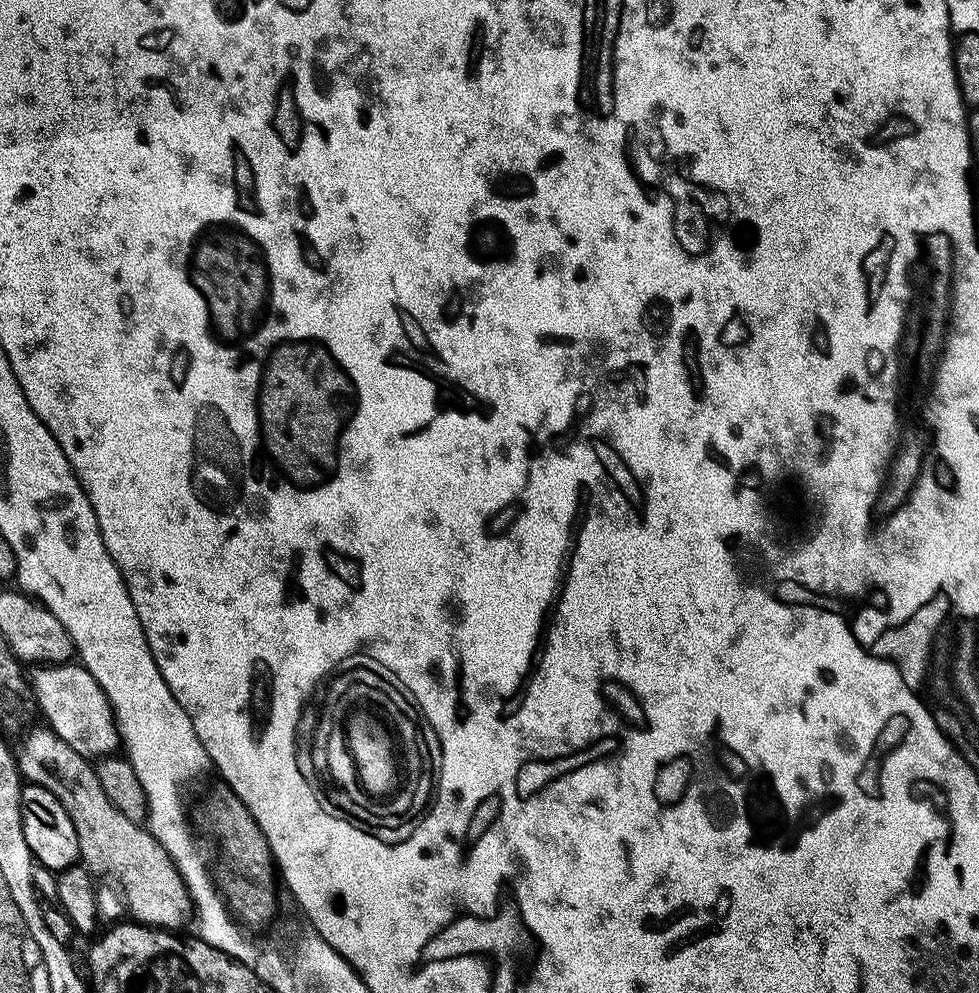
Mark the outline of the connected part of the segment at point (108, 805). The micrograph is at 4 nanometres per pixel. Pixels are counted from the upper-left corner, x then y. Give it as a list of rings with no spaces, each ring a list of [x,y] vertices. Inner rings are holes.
[[[31,728],[23,733],[25,736],[20,744],[20,752],[18,748],[15,753],[16,766],[27,783],[50,790],[50,794],[54,794],[54,798],[62,802],[66,814],[70,814],[70,822],[74,822],[74,830],[78,834],[78,850],[83,867],[97,877],[113,876],[117,880],[112,879],[122,889],[124,903],[130,916],[132,912],[133,921],[147,924],[149,928],[180,930],[184,924],[184,911],[192,908],[192,899],[188,897],[188,888],[184,885],[180,871],[176,869],[164,847],[154,839],[143,823],[132,821],[114,806],[106,796],[89,757],[78,754],[78,750],[70,750],[70,746],[66,746],[66,742],[62,742],[62,738],[58,738],[58,734],[54,734],[51,728]]]

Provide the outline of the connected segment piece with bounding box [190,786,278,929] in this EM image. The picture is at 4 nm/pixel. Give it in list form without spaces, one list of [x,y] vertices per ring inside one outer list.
[[[220,786],[196,809],[191,809],[190,820],[197,829],[205,828],[220,843],[221,872],[220,876],[218,872],[218,887],[228,911],[249,929],[266,927],[276,916],[278,880],[274,875],[270,846],[248,807],[232,793],[231,788]]]

